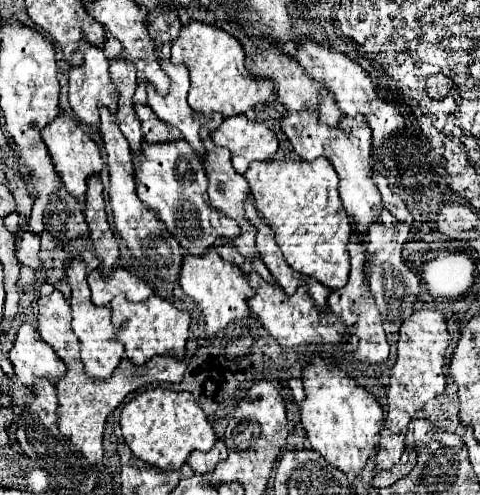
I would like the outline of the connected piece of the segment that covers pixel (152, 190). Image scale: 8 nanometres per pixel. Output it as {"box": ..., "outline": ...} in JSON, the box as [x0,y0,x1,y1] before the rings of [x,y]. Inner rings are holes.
{"box":[133,141,239,255],"outline":[[[187,141],[167,143],[167,145],[143,145],[143,153],[133,157],[137,195],[139,199],[157,211],[159,221],[165,223],[167,231],[179,241],[179,245],[189,255],[203,255],[217,239],[233,241],[239,237],[239,225],[235,219],[219,213],[211,207],[207,197],[207,173],[201,159],[193,153]],[[209,227],[209,229],[207,229]]]}

